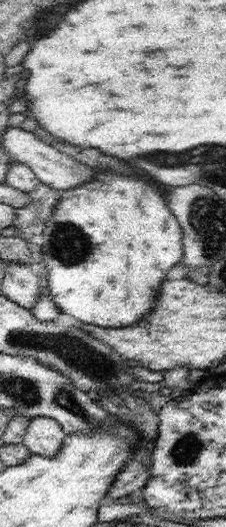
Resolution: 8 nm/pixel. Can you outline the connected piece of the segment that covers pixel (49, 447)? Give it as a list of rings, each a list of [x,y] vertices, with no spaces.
[[[35,416],[29,421],[23,443],[31,453],[52,458],[61,451],[66,435],[55,418]]]

